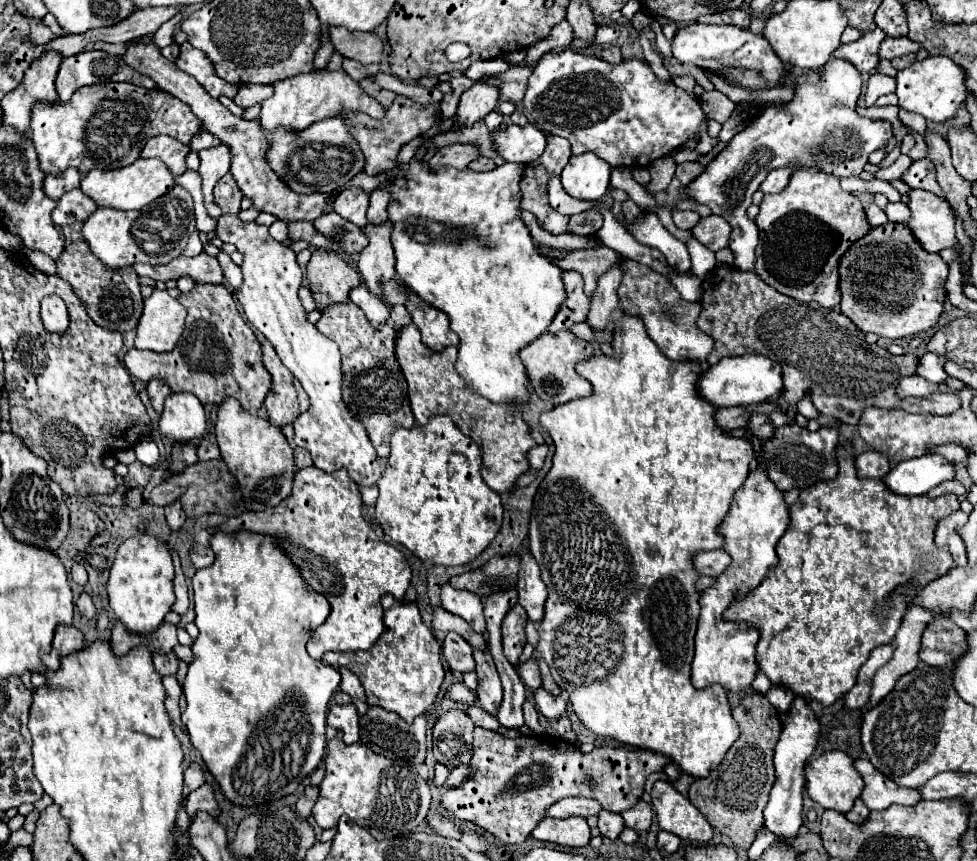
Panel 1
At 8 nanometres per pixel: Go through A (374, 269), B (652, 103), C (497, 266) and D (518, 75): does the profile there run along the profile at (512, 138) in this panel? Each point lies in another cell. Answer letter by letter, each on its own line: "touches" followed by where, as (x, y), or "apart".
A: apart
B: touches (538, 127)
C: touches (515, 162)
D: apart

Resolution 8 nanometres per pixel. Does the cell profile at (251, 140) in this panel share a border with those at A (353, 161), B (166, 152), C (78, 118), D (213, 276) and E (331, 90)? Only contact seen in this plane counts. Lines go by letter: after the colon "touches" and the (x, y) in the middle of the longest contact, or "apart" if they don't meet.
A: touches (283, 180)
B: apart
C: touches (183, 103)
D: apart
E: touches (262, 128)

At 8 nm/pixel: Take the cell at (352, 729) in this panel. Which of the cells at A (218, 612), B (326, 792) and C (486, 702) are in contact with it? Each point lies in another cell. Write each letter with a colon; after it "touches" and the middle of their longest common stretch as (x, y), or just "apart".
A: touches (326, 711)
B: touches (343, 738)
C: apart

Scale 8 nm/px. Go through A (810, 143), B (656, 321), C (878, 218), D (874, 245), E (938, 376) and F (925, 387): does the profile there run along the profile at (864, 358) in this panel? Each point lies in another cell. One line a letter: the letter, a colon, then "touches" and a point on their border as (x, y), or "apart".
A: touches (742, 269)
B: touches (705, 333)
C: apart
D: touches (850, 319)
E: touches (917, 366)
F: touches (912, 396)

